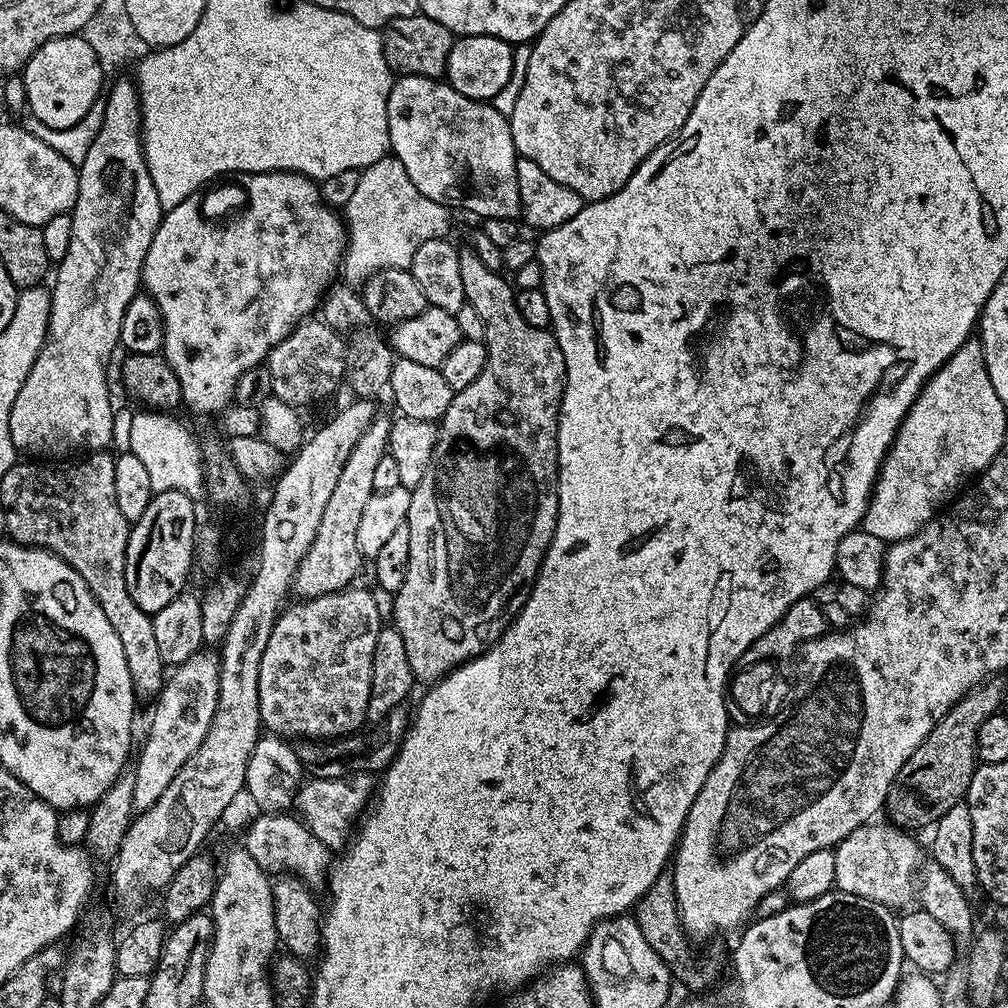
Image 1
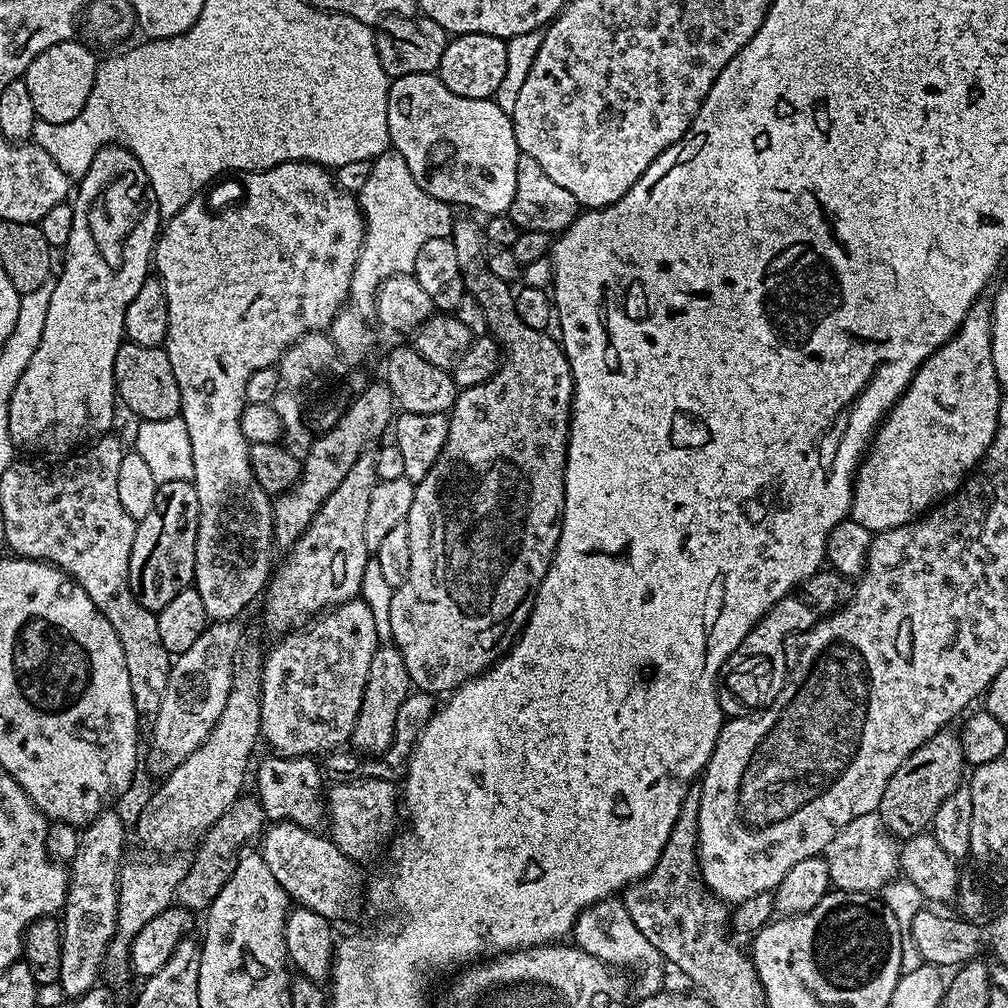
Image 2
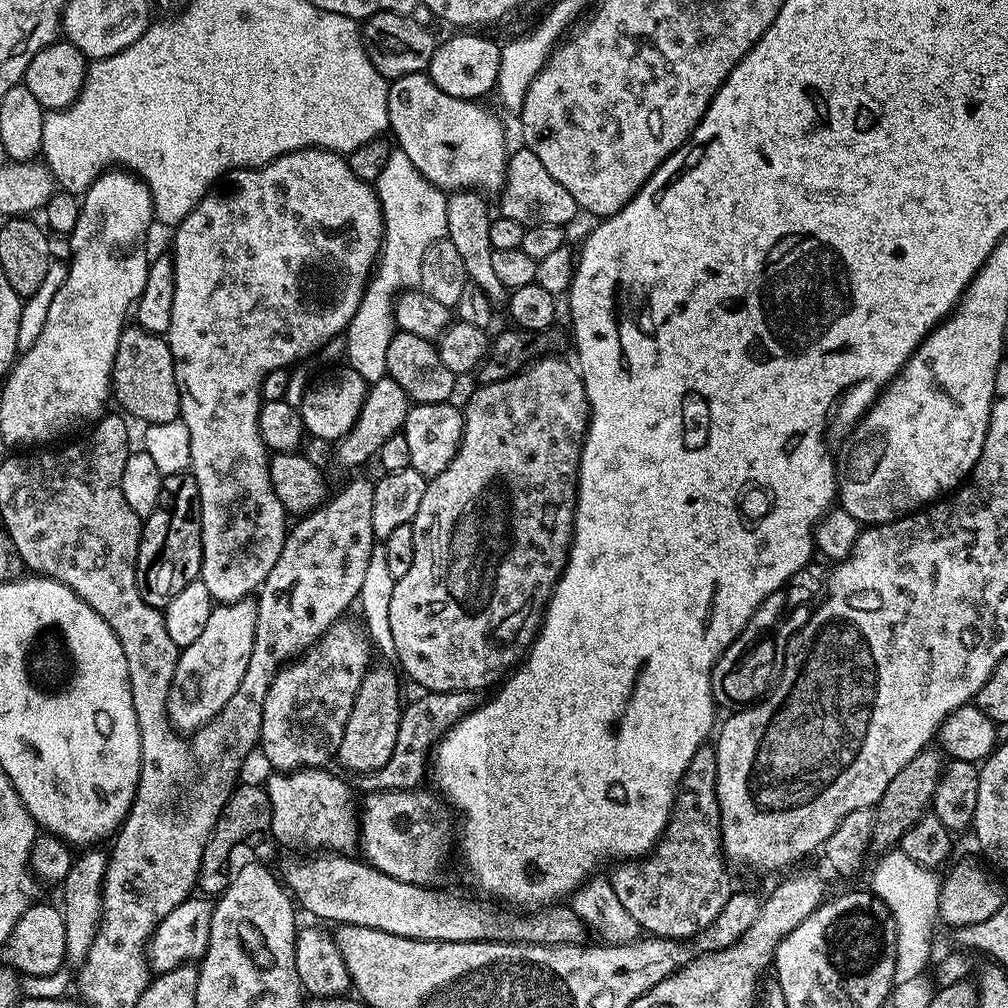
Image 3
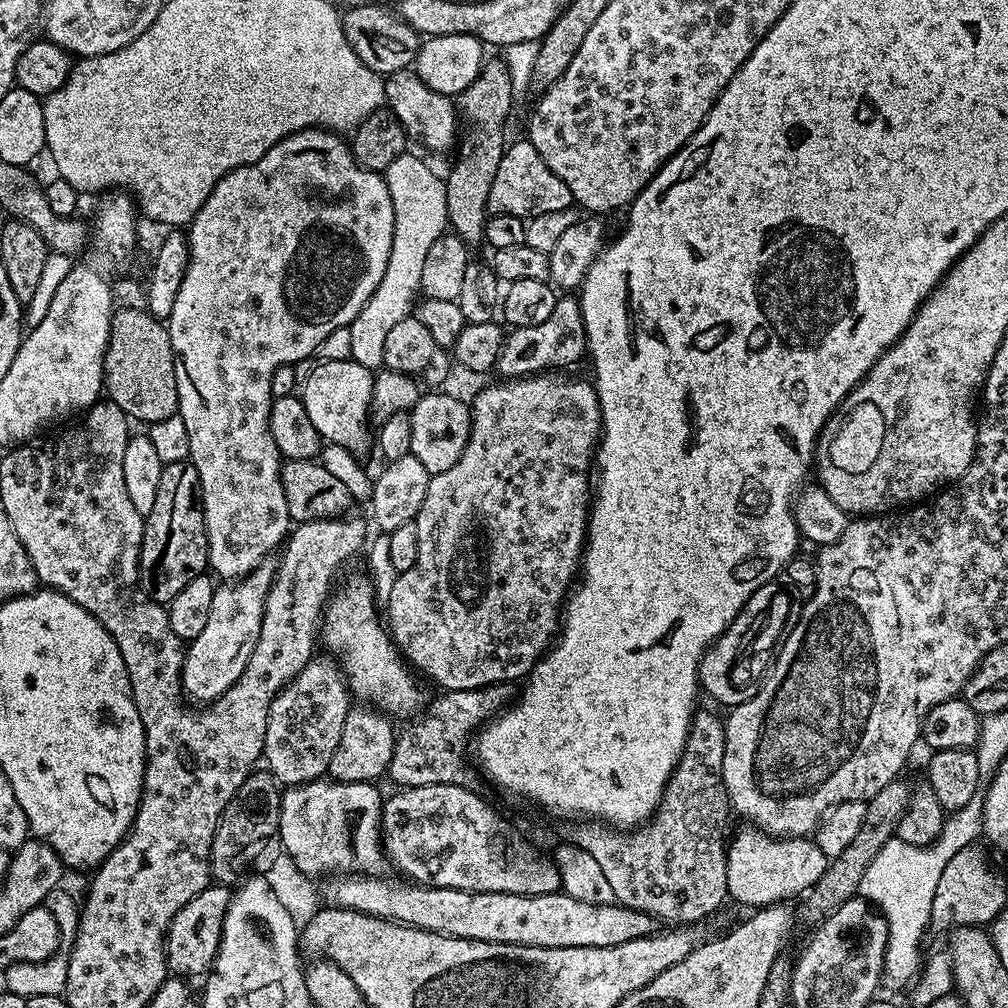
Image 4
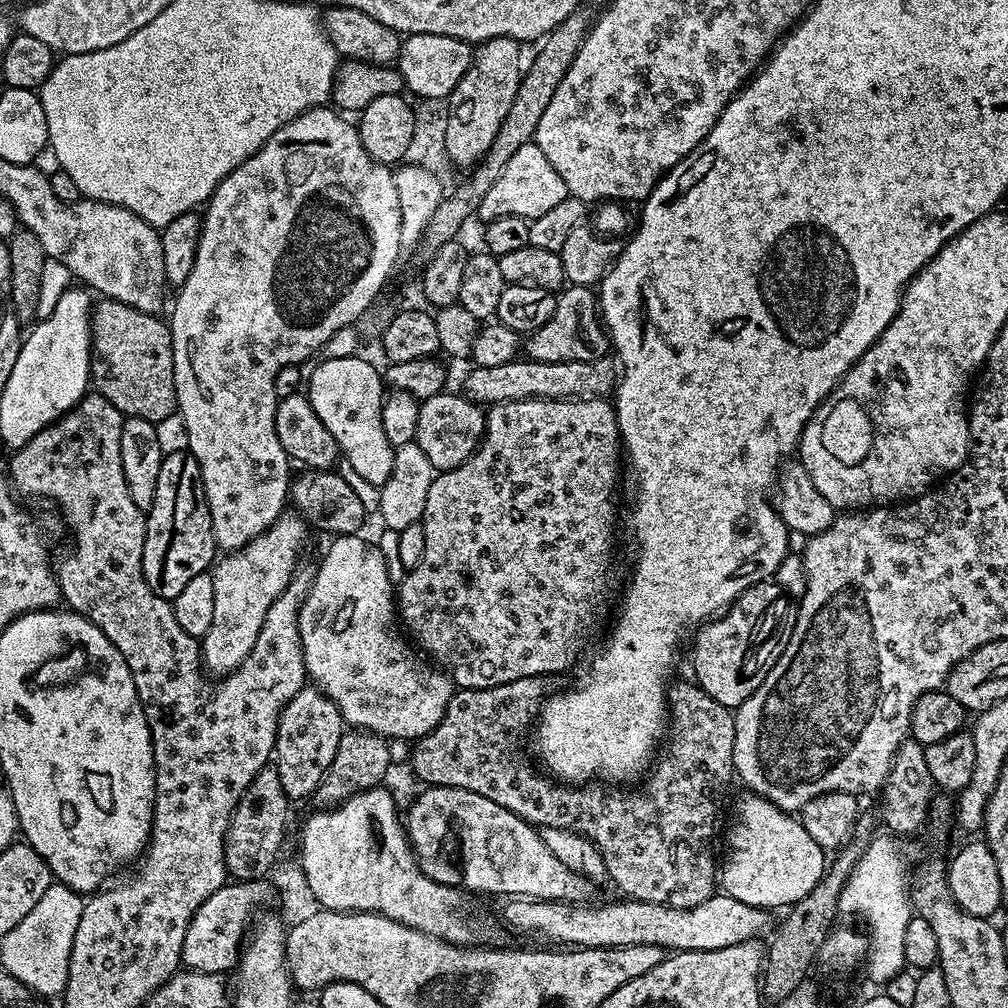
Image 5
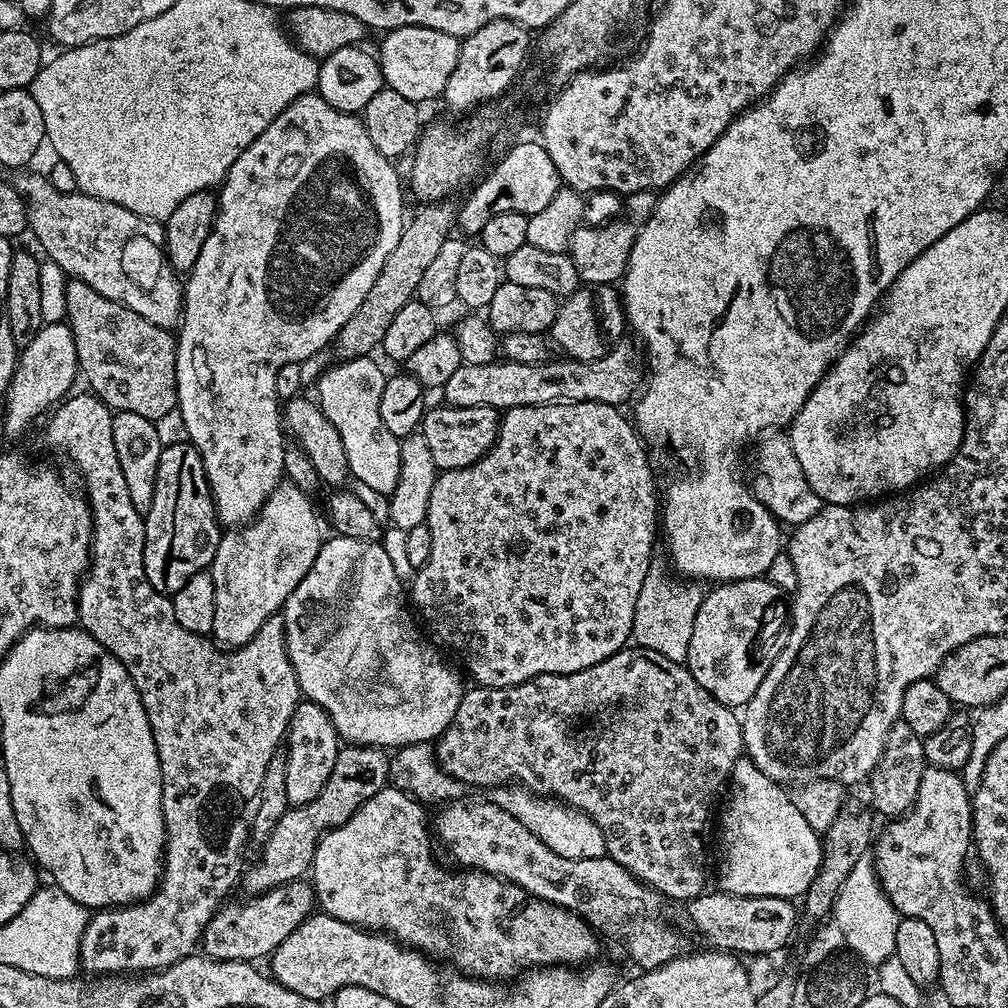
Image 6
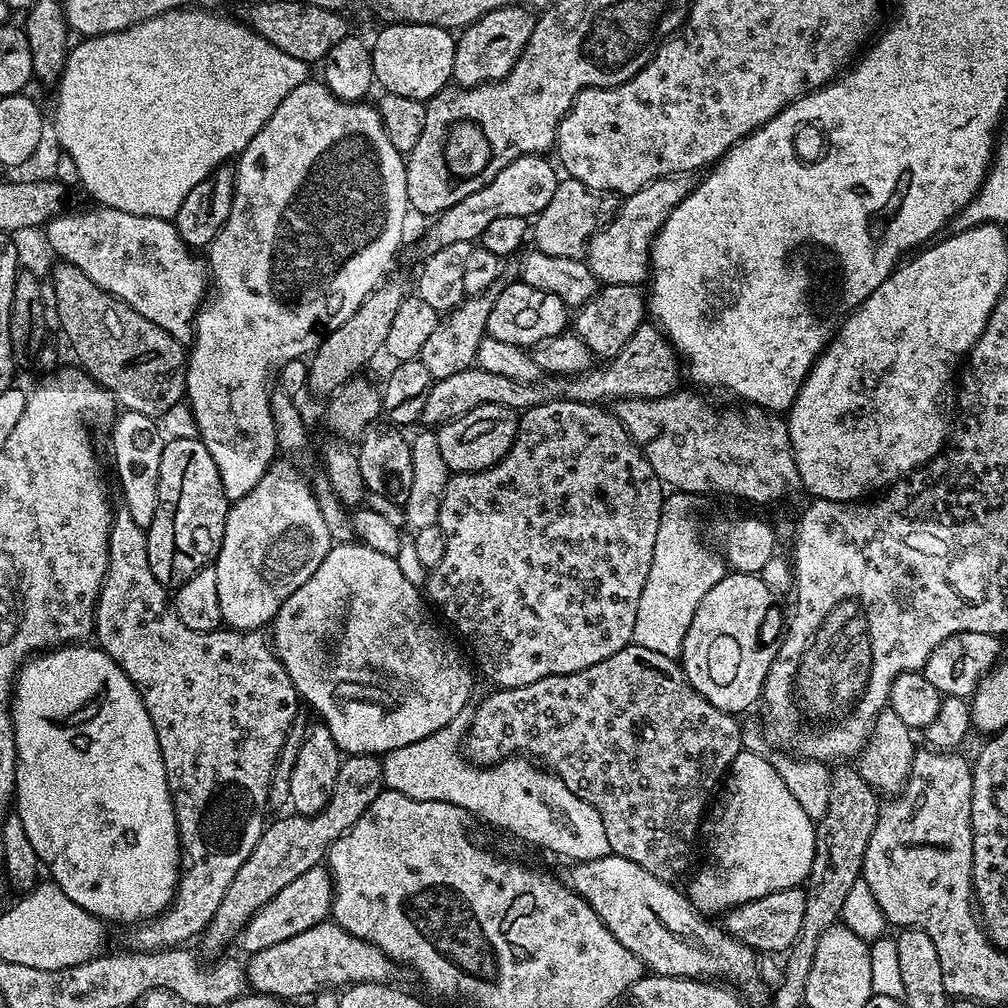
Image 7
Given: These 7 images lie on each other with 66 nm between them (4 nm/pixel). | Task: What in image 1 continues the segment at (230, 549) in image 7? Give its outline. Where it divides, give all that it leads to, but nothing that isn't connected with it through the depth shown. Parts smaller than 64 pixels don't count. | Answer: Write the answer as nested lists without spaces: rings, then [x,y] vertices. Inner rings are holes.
[[[201,650],[186,662],[175,665],[165,679],[160,695],[155,697],[156,713],[148,724],[148,737],[140,748],[140,757],[136,760],[134,771],[133,809],[142,813],[158,798],[162,798],[166,786],[174,782],[174,774],[186,766],[190,754],[202,746],[202,738],[206,738],[206,730],[210,730],[210,722],[214,718],[214,710],[218,706],[218,682],[220,681],[220,658],[215,651]]]

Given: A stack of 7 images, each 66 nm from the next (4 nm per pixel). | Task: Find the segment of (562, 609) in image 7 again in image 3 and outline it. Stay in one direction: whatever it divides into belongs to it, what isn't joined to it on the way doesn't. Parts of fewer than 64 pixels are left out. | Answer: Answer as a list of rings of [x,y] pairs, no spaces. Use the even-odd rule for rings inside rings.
[[[544,356],[541,360],[534,361],[533,364],[532,361],[525,363],[520,371],[505,380],[499,380],[493,384],[480,384],[477,387],[477,392],[469,398],[468,405],[463,405],[464,433],[454,458],[446,466],[446,470],[442,470],[442,474],[428,480],[426,494],[422,494],[422,503],[418,505],[418,514],[414,514],[411,522],[412,533],[414,534],[414,563],[402,579],[395,581],[393,592],[390,594],[390,629],[394,638],[395,663],[402,669],[403,675],[407,679],[409,676],[424,692],[470,692],[476,694],[479,693],[479,688],[490,687],[489,689],[491,689],[493,686],[499,685],[515,669],[516,665],[527,656],[528,649],[532,647],[532,641],[536,639],[536,634],[540,630],[540,622],[544,619],[544,607],[548,605],[554,586],[560,575],[564,573],[564,563],[568,561],[568,547],[572,544],[572,523],[576,513],[576,475],[580,473],[580,451],[584,445],[584,432],[588,428],[588,399],[586,398],[584,383],[579,371],[571,363],[569,364],[560,356]]]

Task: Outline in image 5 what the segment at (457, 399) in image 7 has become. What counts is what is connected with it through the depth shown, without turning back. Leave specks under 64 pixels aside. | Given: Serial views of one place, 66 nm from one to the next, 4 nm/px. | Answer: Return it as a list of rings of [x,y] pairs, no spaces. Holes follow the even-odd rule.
[[[517,358],[502,366],[473,367],[468,376],[466,395],[481,406],[501,404],[507,400],[570,400],[604,398],[613,391],[617,369],[608,358],[594,361],[542,362]]]

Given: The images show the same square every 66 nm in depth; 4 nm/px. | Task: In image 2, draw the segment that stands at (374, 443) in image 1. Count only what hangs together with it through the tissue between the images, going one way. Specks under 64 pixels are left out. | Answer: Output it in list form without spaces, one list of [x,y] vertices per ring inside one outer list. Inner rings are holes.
[[[369,450],[350,466],[350,474],[346,474],[338,490],[322,502],[312,525],[287,549],[285,556],[288,557],[281,564],[279,561],[262,596],[264,624],[270,631],[275,634],[291,632],[321,612],[361,595],[363,571],[370,559],[364,527],[376,482],[376,453]]]

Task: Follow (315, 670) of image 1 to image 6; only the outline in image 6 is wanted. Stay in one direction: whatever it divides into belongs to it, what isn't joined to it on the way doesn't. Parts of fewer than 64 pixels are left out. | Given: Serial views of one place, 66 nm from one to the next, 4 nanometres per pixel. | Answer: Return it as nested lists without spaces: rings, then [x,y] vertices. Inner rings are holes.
[[[305,699],[294,710],[294,714],[288,723],[288,735],[286,737],[286,798],[289,805],[309,804],[322,794],[322,786],[330,774],[334,774],[334,758],[338,758],[342,741],[336,733],[334,722],[322,706],[318,706],[313,700]]]

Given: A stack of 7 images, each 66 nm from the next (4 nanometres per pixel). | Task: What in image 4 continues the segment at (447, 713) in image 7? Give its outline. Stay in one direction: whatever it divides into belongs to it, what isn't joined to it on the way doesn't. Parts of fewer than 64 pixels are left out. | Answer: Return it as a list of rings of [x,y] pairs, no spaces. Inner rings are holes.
[[[363,574],[352,576],[342,584],[333,591],[324,606],[318,629],[319,643],[323,647],[325,644],[333,652],[333,657],[340,656],[342,675],[349,693],[360,699],[357,701],[367,702],[392,718],[419,713],[422,703],[417,677],[400,655],[389,629],[382,623],[381,613],[380,616],[376,613],[378,601],[371,579]]]

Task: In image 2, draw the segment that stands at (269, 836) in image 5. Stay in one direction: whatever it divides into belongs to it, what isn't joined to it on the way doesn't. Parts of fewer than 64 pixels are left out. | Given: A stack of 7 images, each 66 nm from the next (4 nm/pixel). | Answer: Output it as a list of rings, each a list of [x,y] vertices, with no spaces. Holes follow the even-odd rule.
[[[242,794],[236,799],[228,807],[226,814],[214,824],[210,831],[205,832],[197,843],[193,851],[195,854],[190,858],[187,873],[176,891],[177,903],[191,912],[205,911],[232,876],[236,855],[242,850],[240,848],[250,838],[255,839],[263,831],[266,821],[267,816],[257,797]]]

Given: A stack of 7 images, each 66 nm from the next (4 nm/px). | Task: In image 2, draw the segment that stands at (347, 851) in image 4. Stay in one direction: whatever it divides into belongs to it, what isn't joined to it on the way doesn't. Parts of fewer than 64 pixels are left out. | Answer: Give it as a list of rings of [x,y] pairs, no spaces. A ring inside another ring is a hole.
[[[268,754],[268,757],[265,758],[264,761],[261,762],[260,765],[255,765],[254,768],[254,776],[256,772],[256,790],[254,790],[255,795],[258,797],[259,802],[261,804],[261,808],[264,811],[267,819],[269,821],[288,821],[290,823],[297,824],[300,827],[308,828],[308,829],[319,829],[321,827],[322,821],[326,816],[326,804],[322,799],[322,788],[320,792],[320,780],[322,781],[322,768],[319,763],[311,756],[281,756],[279,754]]]

